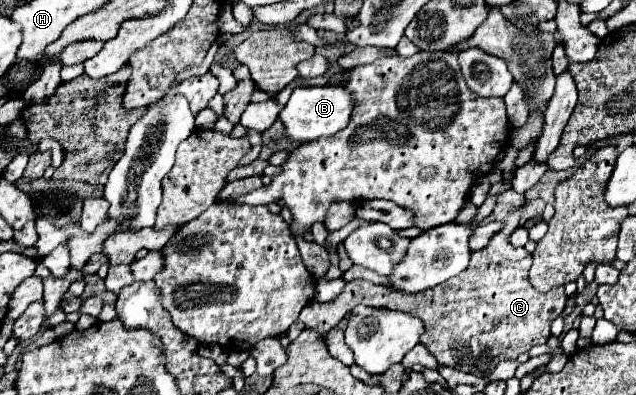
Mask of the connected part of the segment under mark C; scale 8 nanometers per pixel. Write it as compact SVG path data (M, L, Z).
M527 203L509 211L503 219L503 229L491 237L489 245L481 251L473 251L469 267L461 271L461 275L447 279L443 285L429 291L407 293L393 291L385 285L373 285L369 281L349 281L335 301L307 303L299 319L305 323L305 329L327 333L357 305L405 311L423 319L425 333L421 335L421 343L439 361L439 365L487 375L497 361L515 359L521 353L527 353L533 345L543 345L551 335L551 321L567 303L563 287L553 287L549 293L539 293L531 287L527 277L531 255L525 247L513 247L509 241L511 233L519 227L525 207Z

